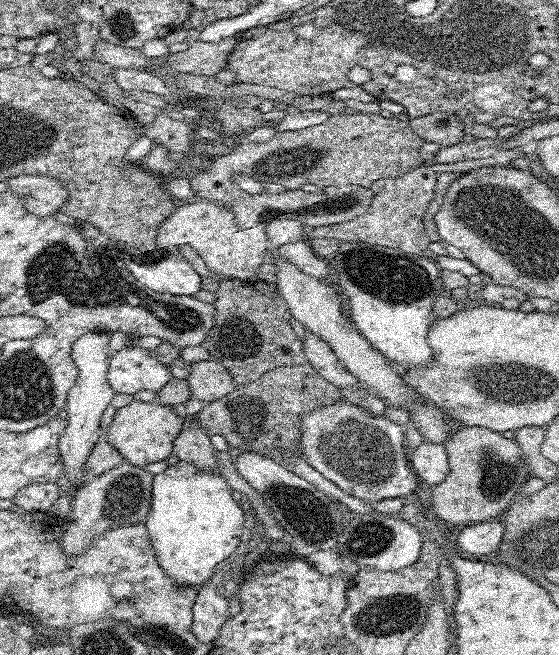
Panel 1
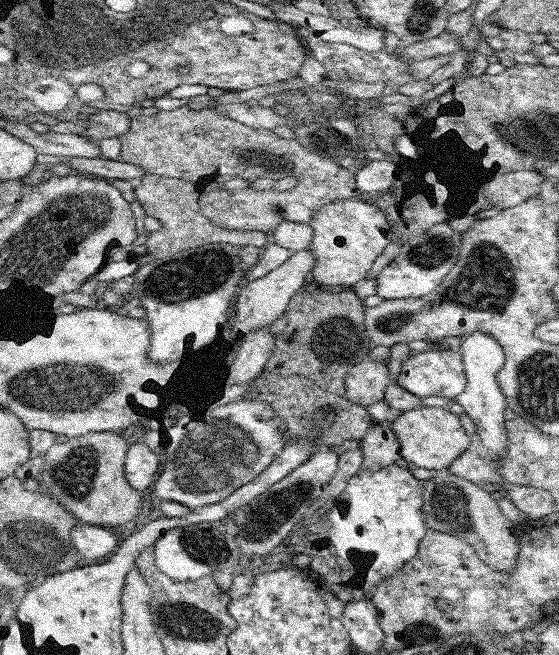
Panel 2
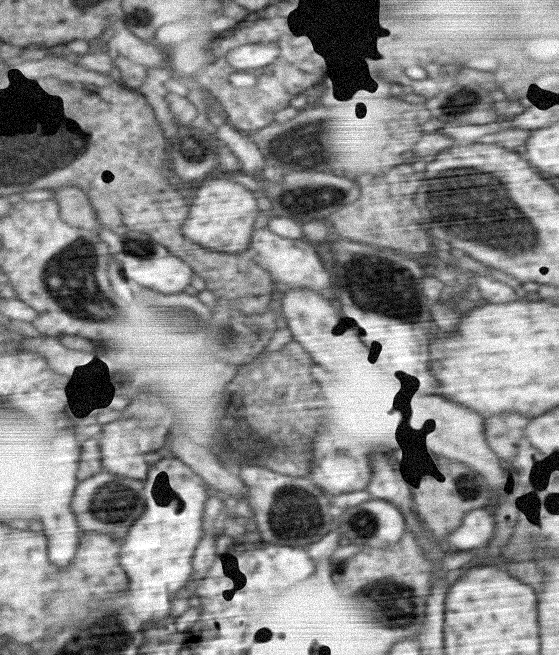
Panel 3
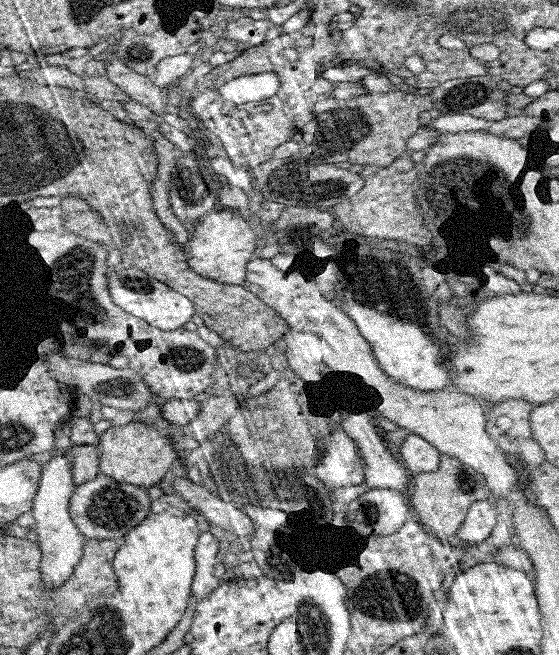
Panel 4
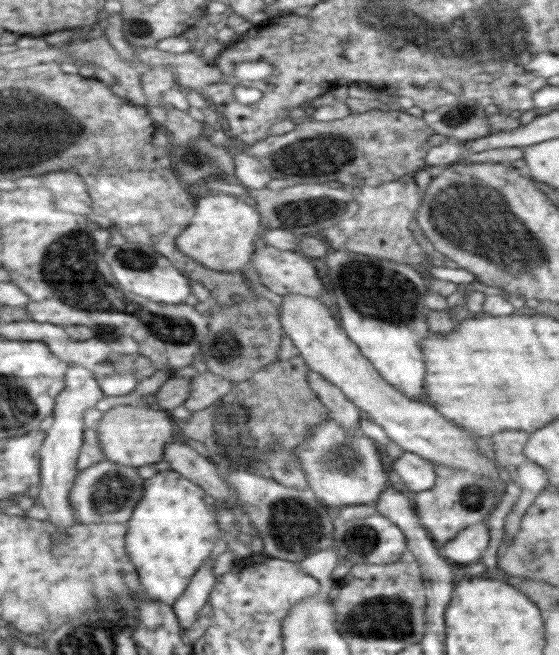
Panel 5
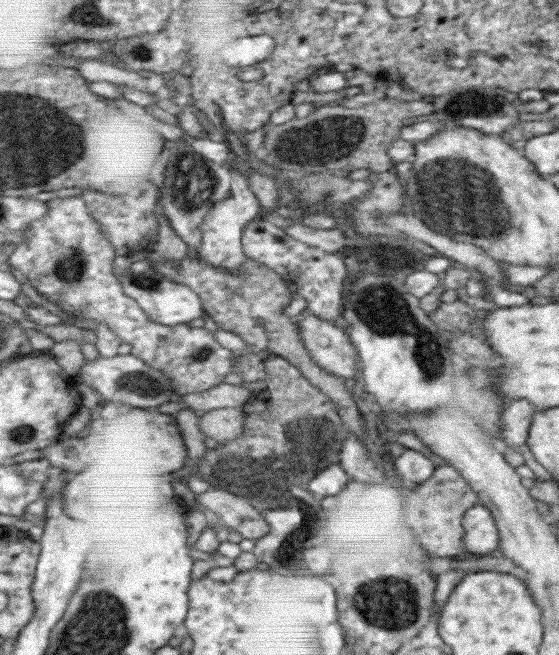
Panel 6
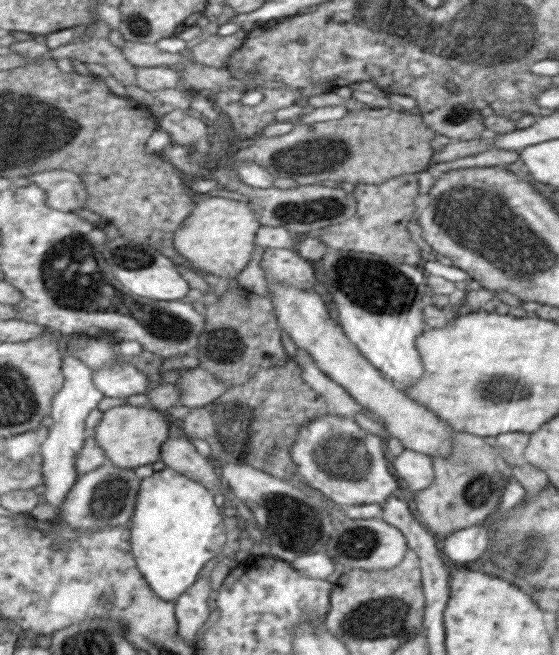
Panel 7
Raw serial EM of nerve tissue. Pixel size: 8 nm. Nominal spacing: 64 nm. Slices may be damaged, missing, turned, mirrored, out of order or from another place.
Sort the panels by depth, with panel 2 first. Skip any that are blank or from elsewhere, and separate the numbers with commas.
2, 1, 7, 5, 3, 4, 6

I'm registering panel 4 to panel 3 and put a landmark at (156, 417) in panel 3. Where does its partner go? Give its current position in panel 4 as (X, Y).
(154, 451)

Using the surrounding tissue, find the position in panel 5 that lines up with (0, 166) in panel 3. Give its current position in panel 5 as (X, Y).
(0, 153)

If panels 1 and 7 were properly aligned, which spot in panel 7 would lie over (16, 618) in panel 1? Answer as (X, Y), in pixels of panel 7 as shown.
(1, 623)

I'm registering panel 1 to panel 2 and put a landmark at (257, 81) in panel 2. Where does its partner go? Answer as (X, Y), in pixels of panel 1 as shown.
(286, 86)

